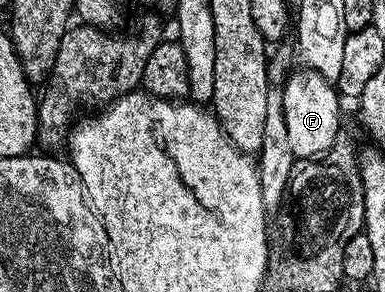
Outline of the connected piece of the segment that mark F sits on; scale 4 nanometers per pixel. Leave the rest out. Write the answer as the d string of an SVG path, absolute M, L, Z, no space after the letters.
M294 71L280 89L281 105L287 122L287 138L291 141L294 157L320 158L339 139L340 132L337 131L341 128L342 101L336 87L324 80L318 72L300 71Z

